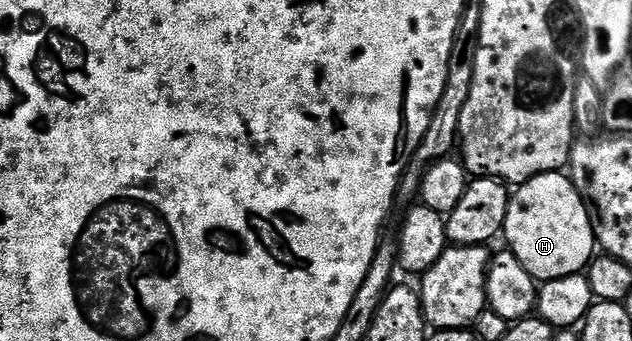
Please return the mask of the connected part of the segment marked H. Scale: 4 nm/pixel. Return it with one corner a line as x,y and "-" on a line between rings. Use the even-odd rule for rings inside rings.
562,171
536,175
513,190
505,237
509,252
539,283
582,273
596,253
590,210
573,180

